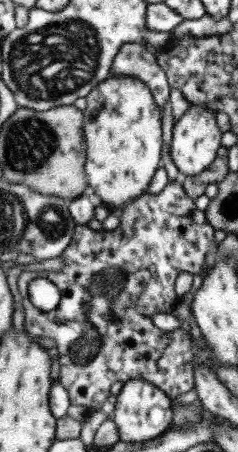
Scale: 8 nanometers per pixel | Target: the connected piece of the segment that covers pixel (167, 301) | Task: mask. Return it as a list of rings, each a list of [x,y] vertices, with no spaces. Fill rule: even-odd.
[[[168,183],[163,191],[156,195],[150,195],[150,193],[144,193],[135,199],[127,202],[121,208],[119,213],[119,225],[114,230],[92,230],[88,226],[75,225],[74,231],[72,231],[72,237],[70,243],[66,245],[66,249],[58,255],[62,259],[61,271],[23,271],[18,275],[17,285],[20,297],[22,297],[21,305],[23,307],[23,329],[30,335],[30,337],[49,337],[54,339],[56,349],[58,352],[57,360],[59,363],[59,375],[58,382],[66,390],[68,394],[68,400],[72,405],[86,406],[88,409],[98,410],[102,405],[102,402],[106,399],[110,385],[116,383],[116,381],[125,382],[134,378],[142,378],[150,382],[150,384],[158,387],[162,390],[169,398],[178,397],[186,391],[194,388],[194,378],[192,377],[192,351],[190,345],[190,334],[182,332],[169,333],[156,328],[152,324],[150,317],[154,313],[170,313],[173,309],[174,303],[179,300],[180,297],[174,293],[174,281],[180,272],[188,272],[189,274],[197,274],[202,270],[202,262],[206,261],[212,255],[209,245],[214,241],[214,229],[212,226],[205,223],[205,214],[197,211],[193,205],[193,201],[189,199],[186,193],[183,192],[182,183]],[[33,278],[44,278],[48,279],[51,283],[56,285],[56,288],[60,291],[60,301],[54,309],[50,311],[42,311],[37,307],[34,307],[29,299],[27,293],[28,283]]]

